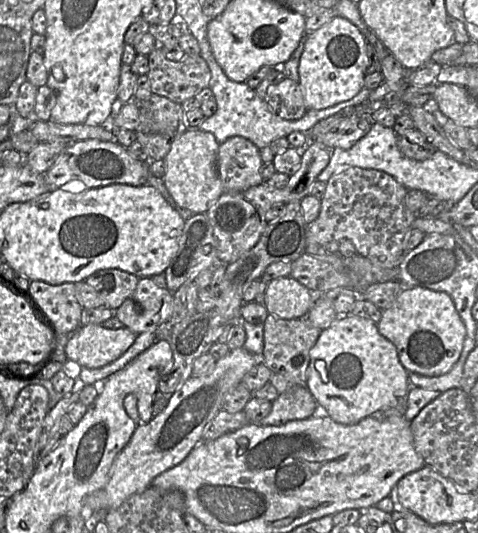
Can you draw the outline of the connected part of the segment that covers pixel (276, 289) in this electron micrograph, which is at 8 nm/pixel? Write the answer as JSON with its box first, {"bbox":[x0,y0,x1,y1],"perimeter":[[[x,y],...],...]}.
{"bbox":[265,277,322,319],"perimeter":[[[280,277],[268,283],[265,307],[270,315],[281,319],[301,318],[322,294],[313,293],[291,277]]]}

